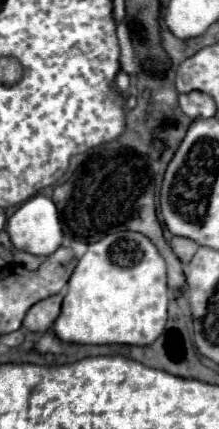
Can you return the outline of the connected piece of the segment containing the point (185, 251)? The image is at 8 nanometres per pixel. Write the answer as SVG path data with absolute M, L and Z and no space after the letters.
M173 237L171 239L171 249L175 251L175 255L181 259L183 265L187 265L191 261L191 257L195 255L195 251L199 249L199 245L193 239L185 239L185 237Z

